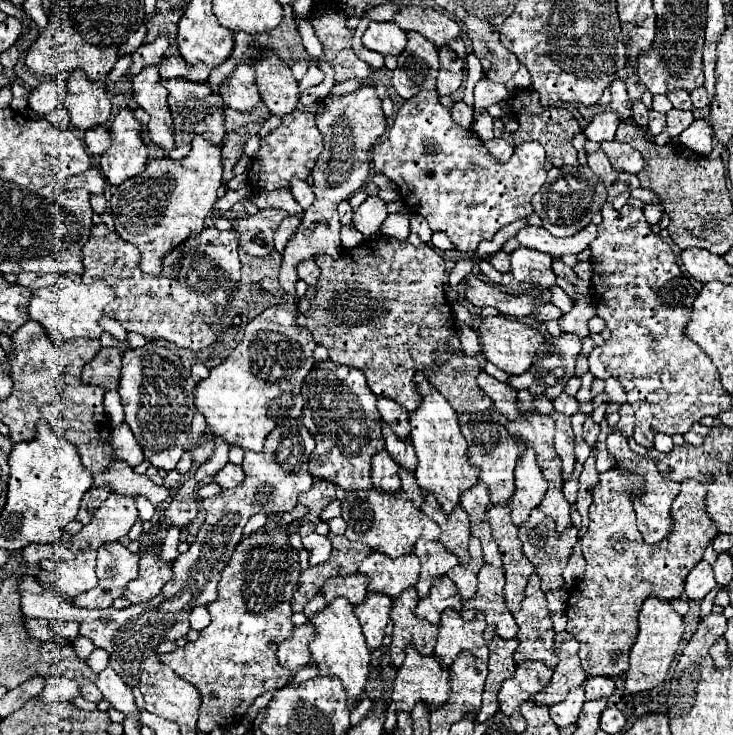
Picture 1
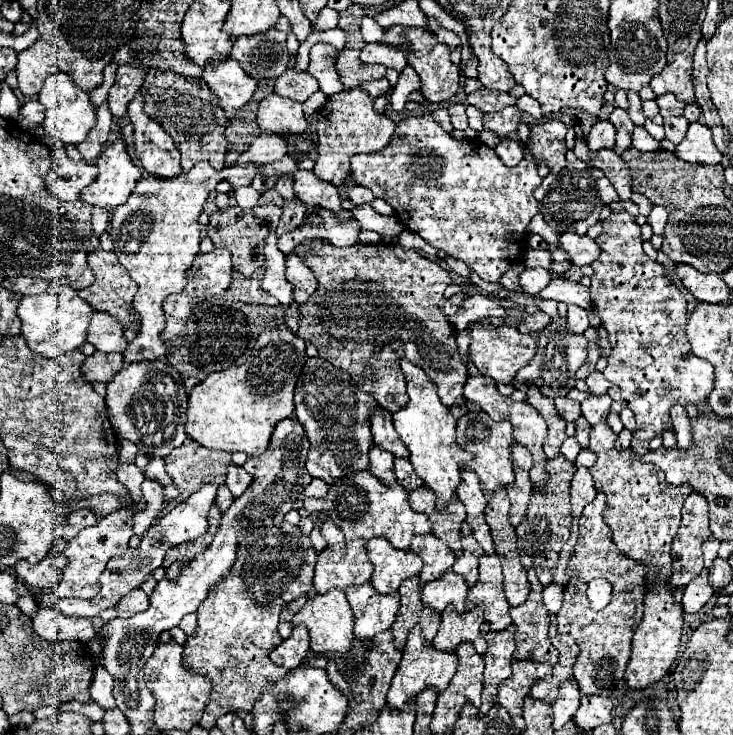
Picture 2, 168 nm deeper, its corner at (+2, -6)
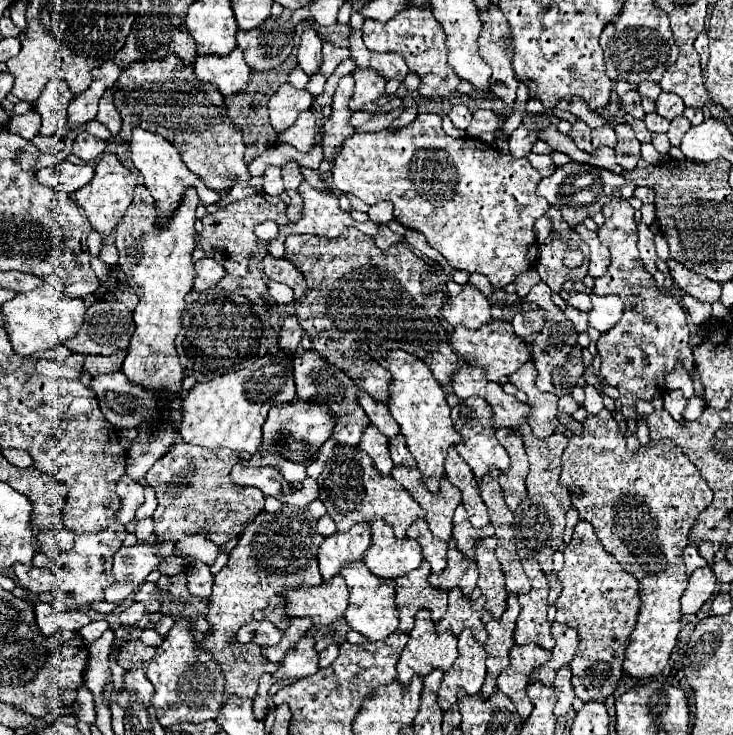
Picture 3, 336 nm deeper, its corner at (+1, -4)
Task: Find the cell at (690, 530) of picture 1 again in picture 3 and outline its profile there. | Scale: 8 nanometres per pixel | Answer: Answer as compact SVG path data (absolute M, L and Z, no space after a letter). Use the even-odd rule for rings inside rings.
M579 520L571 542L563 550L565 566L557 572L563 586L555 606L555 620L579 632L579 648L571 660L573 688L583 702L605 700L617 688L623 676L623 654L627 640L635 628L639 612L639 582L633 574L625 572L609 552L605 552L593 526Z

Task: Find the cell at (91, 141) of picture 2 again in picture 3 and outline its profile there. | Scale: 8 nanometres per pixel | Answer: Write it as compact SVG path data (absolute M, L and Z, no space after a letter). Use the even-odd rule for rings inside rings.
M81 132L77 138L75 138L75 144L73 144L73 154L79 156L81 160L85 162L93 162L97 160L105 150L105 142L95 138L93 134L89 132Z

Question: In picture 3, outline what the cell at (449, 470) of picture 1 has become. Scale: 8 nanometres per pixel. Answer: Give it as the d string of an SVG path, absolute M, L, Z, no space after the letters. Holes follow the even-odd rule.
M375 346L369 350L369 354L393 374L391 384L391 400L389 410L395 422L401 426L401 434L407 438L407 448L413 454L417 468L423 474L423 482L431 492L437 492L441 476L445 476L445 456L449 454L449 448L459 444L461 436L453 430L451 424L451 408L445 402L445 392L441 384L433 378L433 372L421 362L417 356L407 354L403 350L377 350Z

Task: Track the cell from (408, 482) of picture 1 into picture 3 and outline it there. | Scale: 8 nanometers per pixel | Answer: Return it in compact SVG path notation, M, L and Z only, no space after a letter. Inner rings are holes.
M399 434L389 442L389 450L391 450L391 458L395 462L395 466L405 466L405 468L417 468L415 460L405 444L405 438Z

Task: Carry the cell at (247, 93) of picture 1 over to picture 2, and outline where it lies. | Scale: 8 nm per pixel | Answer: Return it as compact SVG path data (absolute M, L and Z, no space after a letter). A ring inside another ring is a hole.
M232 58L208 62L204 66L202 80L220 98L220 106L228 112L242 108L256 90L256 80L250 78Z

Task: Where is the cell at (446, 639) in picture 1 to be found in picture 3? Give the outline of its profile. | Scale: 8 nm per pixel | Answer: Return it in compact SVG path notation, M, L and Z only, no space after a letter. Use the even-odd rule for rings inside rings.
M455 588L453 592L449 592L447 614L435 624L435 630L453 632L455 636L459 636L465 628L471 628L471 630L479 628L485 602L485 596L481 596L477 600L469 600L461 594L461 590Z

